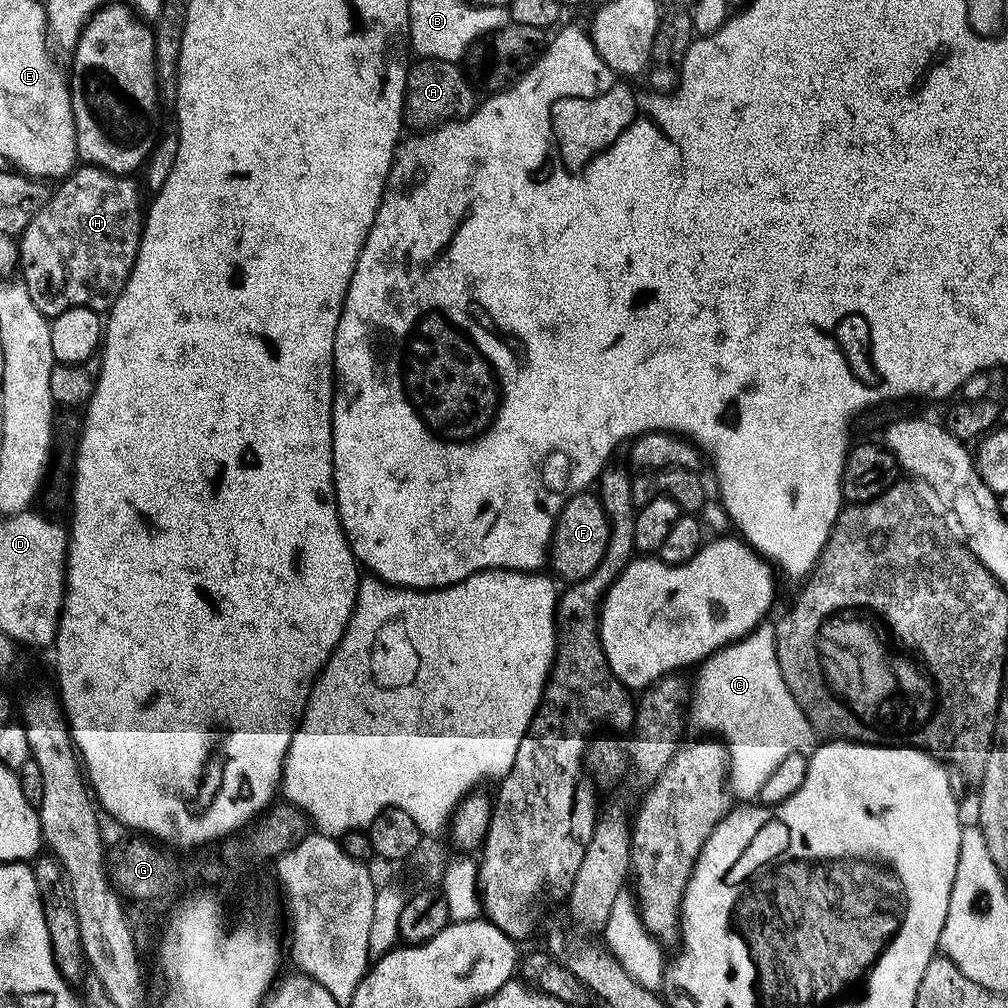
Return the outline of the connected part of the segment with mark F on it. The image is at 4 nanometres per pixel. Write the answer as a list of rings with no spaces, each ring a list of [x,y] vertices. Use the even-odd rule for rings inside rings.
[[[588,490],[578,492],[571,500],[567,500],[552,530],[550,568],[552,564],[551,571],[564,582],[584,580],[596,569],[598,562],[602,562],[602,554],[606,554],[608,519],[600,505],[599,495],[592,493],[591,496],[590,493]]]

